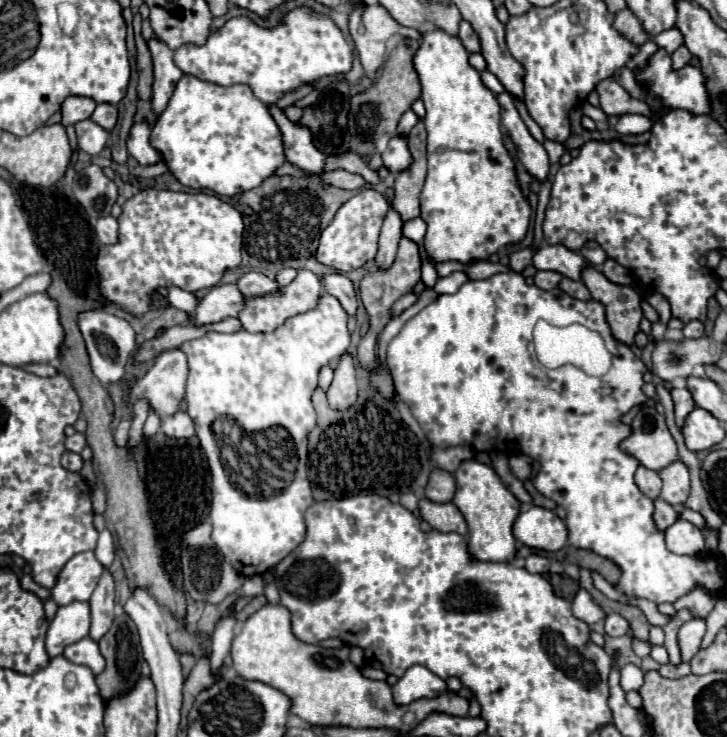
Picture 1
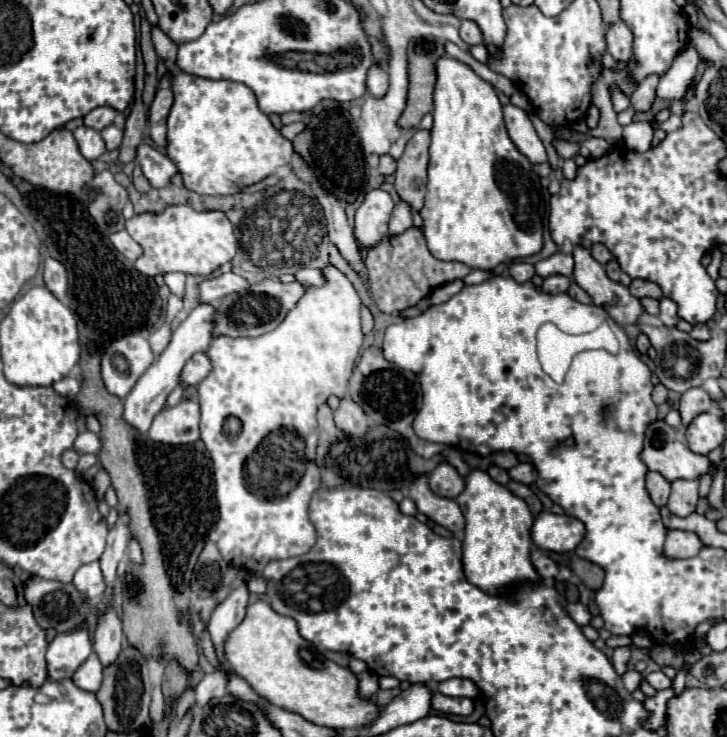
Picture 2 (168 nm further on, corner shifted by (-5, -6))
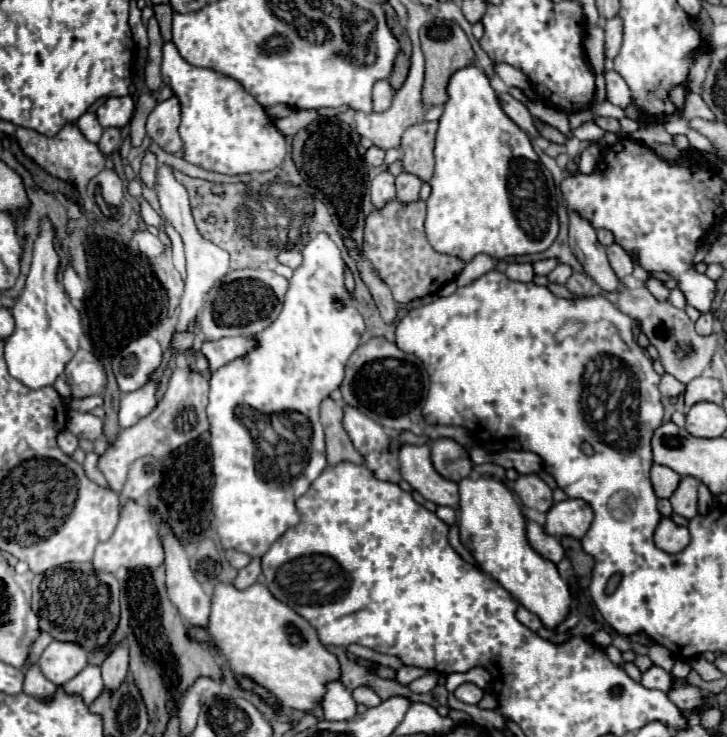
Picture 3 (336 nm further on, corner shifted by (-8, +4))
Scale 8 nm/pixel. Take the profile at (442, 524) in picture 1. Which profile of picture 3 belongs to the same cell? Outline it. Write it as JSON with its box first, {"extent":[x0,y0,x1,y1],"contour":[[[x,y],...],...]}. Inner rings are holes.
{"extent":[400,446,458,508],"contour":[[[402,446],[400,472],[402,478],[426,500],[438,506],[458,508],[458,484],[442,478],[434,470],[430,460],[430,446]]]}

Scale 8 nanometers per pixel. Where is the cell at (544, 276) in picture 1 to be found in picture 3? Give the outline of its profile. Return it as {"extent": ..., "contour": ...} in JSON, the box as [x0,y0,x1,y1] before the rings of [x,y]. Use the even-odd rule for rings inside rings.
{"extent":[548,264,572,284],"contour":[[[558,264],[550,274],[548,274],[548,282],[552,284],[566,284],[566,280],[570,278],[572,268],[568,264]]]}

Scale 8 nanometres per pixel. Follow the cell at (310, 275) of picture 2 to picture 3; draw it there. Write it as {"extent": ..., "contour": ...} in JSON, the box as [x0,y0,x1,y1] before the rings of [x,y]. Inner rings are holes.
{"extent":[278,252,302,270],"contour":[[[280,252],[278,262],[290,266],[292,270],[296,270],[302,264],[302,256],[300,256],[300,252]]]}

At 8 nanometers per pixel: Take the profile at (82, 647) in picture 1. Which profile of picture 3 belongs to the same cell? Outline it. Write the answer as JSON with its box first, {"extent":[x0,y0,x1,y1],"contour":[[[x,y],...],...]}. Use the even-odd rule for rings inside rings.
{"extent":[64,664,102,704],"contour":[[[88,664],[80,674],[76,674],[68,684],[64,684],[64,690],[70,694],[80,694],[86,704],[92,704],[92,700],[102,692],[102,674],[100,666]]]}

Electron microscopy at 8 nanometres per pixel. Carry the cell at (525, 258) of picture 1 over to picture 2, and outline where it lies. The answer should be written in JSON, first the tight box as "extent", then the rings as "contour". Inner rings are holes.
{"extent":[509,262,535,284],"contour":[[[513,262],[513,264],[509,266],[509,276],[511,276],[515,282],[523,284],[523,282],[529,282],[529,280],[535,276],[535,268],[533,268],[531,264],[527,264],[527,262]]]}

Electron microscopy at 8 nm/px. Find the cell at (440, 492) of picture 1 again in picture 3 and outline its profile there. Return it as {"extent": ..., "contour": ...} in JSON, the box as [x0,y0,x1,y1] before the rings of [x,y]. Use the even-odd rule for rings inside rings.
{"extent":[432,438,472,482],"contour":[[[448,438],[432,442],[432,464],[438,474],[452,482],[460,482],[472,470],[472,462],[468,458],[466,448]]]}

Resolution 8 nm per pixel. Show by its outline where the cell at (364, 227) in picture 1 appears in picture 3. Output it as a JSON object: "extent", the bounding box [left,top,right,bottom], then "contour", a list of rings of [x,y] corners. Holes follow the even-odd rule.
{"extent":[370,172,396,208],"contour":[[[380,172],[370,186],[370,198],[372,198],[372,206],[376,208],[384,208],[384,204],[388,204],[388,200],[396,198],[396,188],[394,188],[394,176],[390,172]]]}

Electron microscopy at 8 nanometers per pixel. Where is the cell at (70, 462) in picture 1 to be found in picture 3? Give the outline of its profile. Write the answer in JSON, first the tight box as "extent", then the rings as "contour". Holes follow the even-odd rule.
{"extent":[58,430,78,456],"contour":[[[64,430],[64,432],[60,432],[60,436],[58,436],[58,446],[60,446],[60,450],[62,450],[64,454],[70,456],[70,454],[78,448],[78,438],[72,436],[68,430]]]}

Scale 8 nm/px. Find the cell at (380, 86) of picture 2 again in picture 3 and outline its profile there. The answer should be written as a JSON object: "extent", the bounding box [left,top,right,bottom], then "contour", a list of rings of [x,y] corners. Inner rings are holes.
{"extent":[374,80,394,112],"contour":[[[378,80],[374,84],[374,112],[384,112],[392,104],[394,88],[388,80]]]}

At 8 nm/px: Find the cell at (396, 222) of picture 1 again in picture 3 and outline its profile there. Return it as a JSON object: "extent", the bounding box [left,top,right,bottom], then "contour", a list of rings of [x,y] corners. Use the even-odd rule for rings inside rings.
{"extent":[396,172,422,204],"contour":[[[402,172],[402,174],[396,178],[396,200],[404,202],[404,204],[408,204],[408,202],[412,202],[412,200],[418,200],[420,186],[422,186],[420,178]]]}

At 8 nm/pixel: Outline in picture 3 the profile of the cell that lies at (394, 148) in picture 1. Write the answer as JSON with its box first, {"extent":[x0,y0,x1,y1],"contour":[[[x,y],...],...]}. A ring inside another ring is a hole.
{"extent":[366,146,386,166],"contour":[[[372,146],[372,148],[366,150],[366,164],[368,166],[382,166],[384,164],[384,156],[386,156],[386,152],[382,148]]]}

